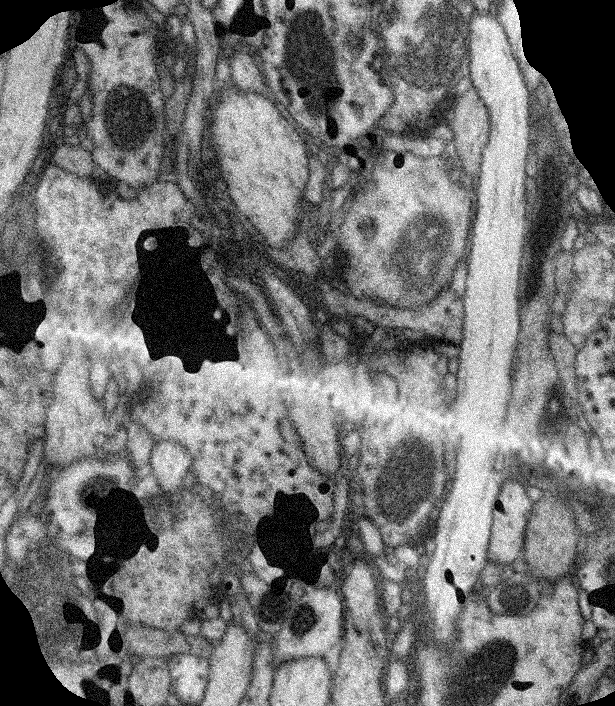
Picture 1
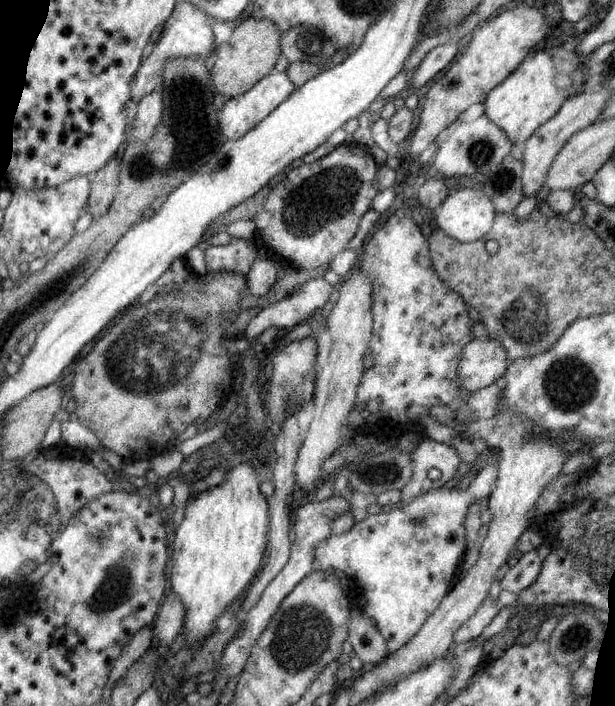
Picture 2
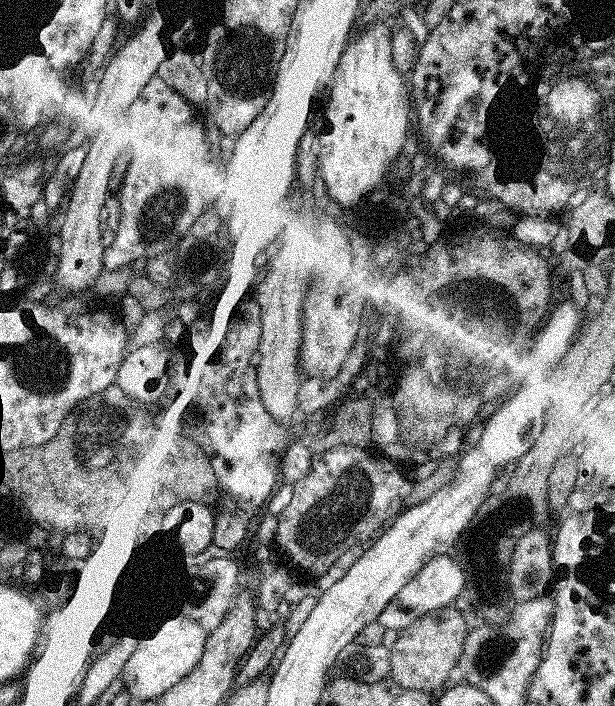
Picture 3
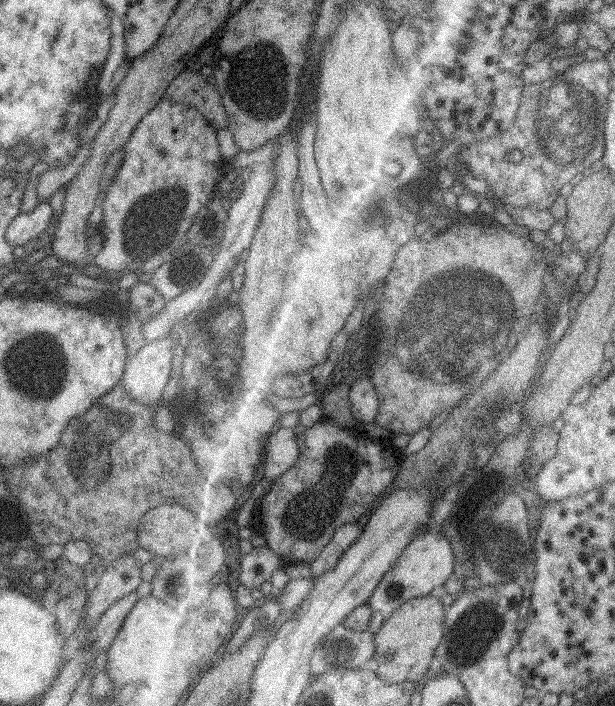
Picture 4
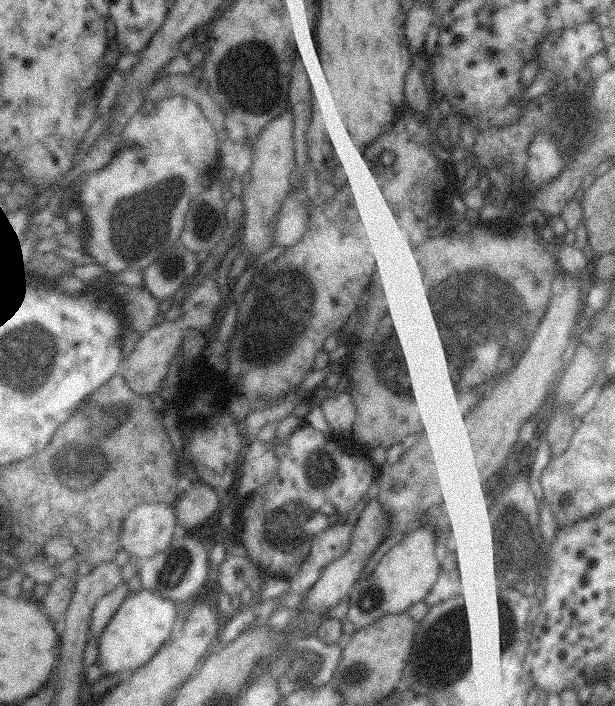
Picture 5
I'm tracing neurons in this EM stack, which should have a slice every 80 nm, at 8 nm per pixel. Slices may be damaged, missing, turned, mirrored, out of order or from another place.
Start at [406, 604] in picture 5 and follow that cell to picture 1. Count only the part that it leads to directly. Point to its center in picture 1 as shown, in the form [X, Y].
[512, 509]

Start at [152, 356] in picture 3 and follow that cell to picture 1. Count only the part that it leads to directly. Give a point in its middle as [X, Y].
[171, 461]

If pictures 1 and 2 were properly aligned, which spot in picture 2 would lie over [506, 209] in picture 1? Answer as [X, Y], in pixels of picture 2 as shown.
[57, 335]

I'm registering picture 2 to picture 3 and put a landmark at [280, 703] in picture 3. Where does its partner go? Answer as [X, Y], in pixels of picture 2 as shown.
[410, 25]

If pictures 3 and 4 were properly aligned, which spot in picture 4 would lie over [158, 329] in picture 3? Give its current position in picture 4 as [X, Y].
[152, 333]

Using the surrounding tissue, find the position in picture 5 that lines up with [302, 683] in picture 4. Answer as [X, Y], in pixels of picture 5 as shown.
[280, 695]

